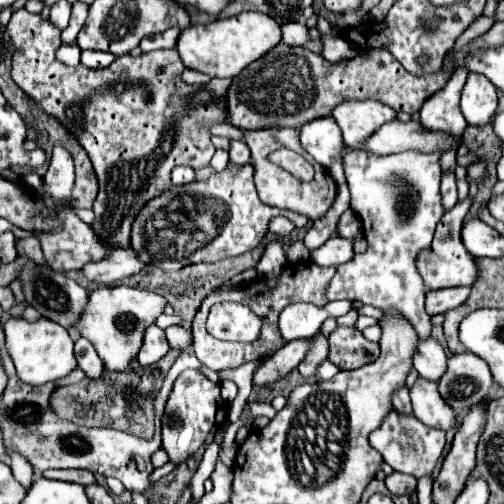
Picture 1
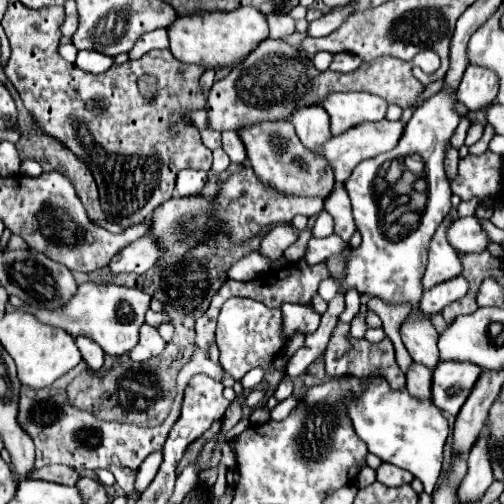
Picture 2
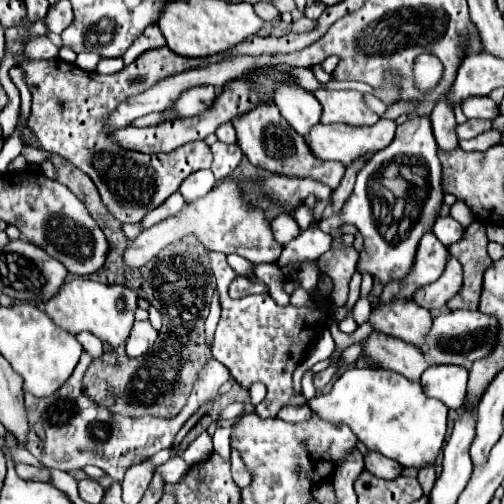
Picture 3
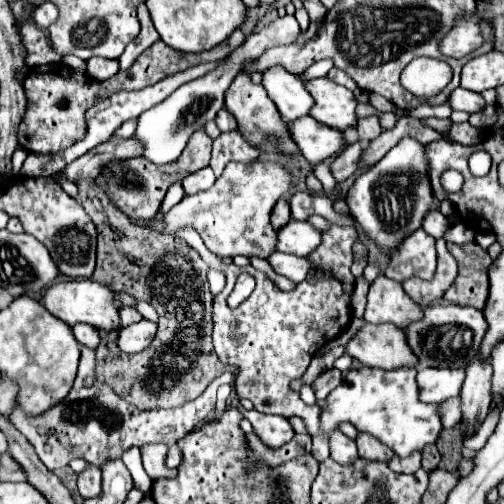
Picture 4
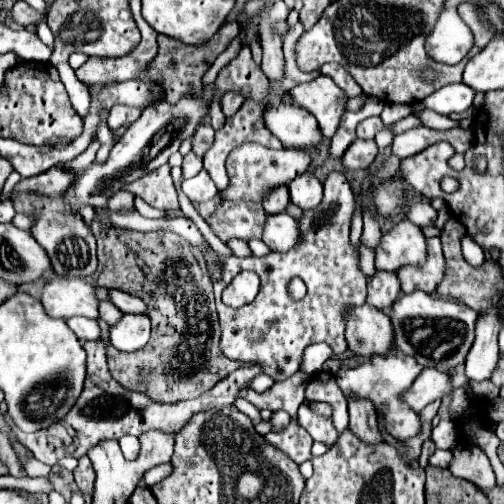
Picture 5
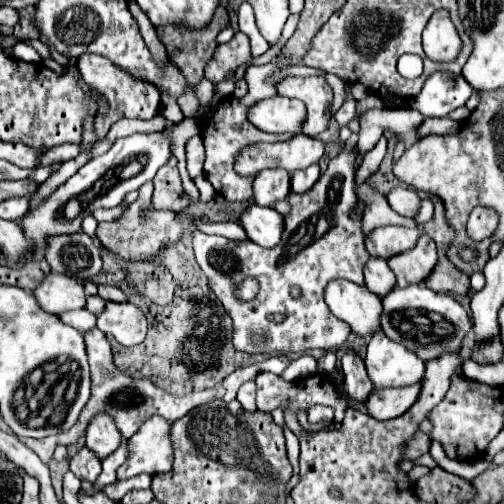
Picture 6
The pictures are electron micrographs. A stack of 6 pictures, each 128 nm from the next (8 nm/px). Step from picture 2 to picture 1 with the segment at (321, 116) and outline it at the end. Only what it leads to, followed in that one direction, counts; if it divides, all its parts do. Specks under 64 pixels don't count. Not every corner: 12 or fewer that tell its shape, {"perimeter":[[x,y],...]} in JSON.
{"perimeter":[[334,118],[300,128],[302,148],[324,168],[344,150]]}

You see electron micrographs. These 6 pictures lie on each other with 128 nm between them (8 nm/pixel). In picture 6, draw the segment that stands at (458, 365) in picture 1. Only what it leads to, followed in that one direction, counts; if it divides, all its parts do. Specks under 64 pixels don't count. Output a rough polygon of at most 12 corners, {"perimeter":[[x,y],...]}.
{"perimeter":[[420,382],[374,390],[368,414],[376,420],[402,416],[420,396]]}

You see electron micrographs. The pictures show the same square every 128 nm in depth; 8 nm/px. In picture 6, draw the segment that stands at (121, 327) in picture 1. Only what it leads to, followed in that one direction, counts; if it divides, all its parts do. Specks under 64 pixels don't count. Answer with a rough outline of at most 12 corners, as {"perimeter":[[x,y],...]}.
{"perimeter":[[50,272],[34,296],[56,314],[86,306],[76,278]]}

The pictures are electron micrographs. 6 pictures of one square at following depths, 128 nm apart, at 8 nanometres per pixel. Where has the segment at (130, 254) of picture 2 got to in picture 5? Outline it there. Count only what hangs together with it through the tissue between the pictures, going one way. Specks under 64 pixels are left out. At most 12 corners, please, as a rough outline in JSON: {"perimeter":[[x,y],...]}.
{"perimeter":[[242,144],[228,188],[192,206],[224,244],[262,238],[264,196],[310,154]]}

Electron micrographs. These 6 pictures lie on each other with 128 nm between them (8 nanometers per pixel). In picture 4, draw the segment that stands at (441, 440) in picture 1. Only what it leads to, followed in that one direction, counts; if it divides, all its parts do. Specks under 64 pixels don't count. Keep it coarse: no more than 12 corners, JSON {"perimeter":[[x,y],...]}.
{"perimeter":[[356,368],[320,412],[312,456],[350,422],[396,456],[461,421],[460,396],[424,404],[416,368]]}

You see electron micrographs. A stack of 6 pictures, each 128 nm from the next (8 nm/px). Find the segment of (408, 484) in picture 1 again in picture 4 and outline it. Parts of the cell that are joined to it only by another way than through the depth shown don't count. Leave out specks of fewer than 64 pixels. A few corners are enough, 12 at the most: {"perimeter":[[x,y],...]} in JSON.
{"perimeter":[[358,434],[360,458],[390,462],[394,452],[380,440]]}

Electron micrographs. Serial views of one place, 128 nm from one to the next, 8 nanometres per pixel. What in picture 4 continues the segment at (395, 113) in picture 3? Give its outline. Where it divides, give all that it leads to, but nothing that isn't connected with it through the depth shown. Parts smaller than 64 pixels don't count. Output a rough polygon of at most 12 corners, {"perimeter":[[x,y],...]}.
{"perimeter":[[375,115],[362,118],[356,125],[362,144],[382,132]]}

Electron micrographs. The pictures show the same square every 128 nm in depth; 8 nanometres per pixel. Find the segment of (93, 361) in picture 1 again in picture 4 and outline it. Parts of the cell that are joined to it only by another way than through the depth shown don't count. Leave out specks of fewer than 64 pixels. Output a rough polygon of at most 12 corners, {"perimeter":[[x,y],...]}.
{"perimeter":[[88,324],[72,328],[76,340],[88,348],[100,344],[96,328]]}

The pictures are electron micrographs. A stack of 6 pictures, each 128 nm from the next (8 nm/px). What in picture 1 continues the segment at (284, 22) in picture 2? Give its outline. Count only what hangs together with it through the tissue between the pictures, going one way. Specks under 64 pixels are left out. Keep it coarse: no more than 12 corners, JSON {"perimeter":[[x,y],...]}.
{"perimeter":[[300,22],[282,24],[282,42],[304,46],[308,28]]}

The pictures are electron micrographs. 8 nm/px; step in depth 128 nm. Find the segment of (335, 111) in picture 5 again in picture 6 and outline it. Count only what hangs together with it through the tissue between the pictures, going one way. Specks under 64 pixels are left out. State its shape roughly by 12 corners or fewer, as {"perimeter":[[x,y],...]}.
{"perimeter":[[290,76],[278,84],[280,96],[308,108],[304,134],[328,128],[332,88],[318,78]]}

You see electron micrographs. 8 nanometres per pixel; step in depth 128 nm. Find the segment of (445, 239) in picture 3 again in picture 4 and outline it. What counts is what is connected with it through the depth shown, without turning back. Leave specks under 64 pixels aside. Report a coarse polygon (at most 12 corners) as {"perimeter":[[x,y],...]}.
{"perimeter":[[430,210],[422,228],[444,238],[450,222],[440,210]]}

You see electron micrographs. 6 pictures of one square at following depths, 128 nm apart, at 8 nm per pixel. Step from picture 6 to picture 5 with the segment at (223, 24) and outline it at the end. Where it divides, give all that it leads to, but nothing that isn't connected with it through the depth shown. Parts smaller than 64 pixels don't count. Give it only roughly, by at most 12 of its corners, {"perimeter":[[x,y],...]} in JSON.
{"perimeter":[[226,22],[208,44],[158,36],[148,78],[176,104],[202,88],[204,72],[240,32]]}

